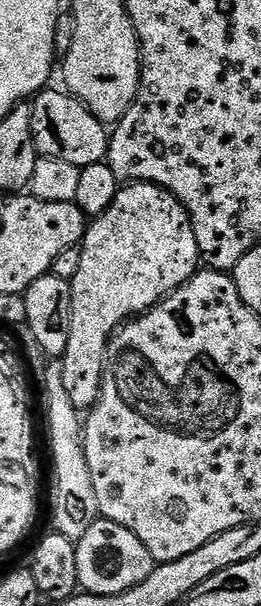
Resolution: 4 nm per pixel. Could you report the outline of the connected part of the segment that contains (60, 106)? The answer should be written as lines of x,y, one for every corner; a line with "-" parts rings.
47,88
32,102
34,147
43,158
55,158
78,167
106,162
110,152
107,123
101,122
83,102
65,89

